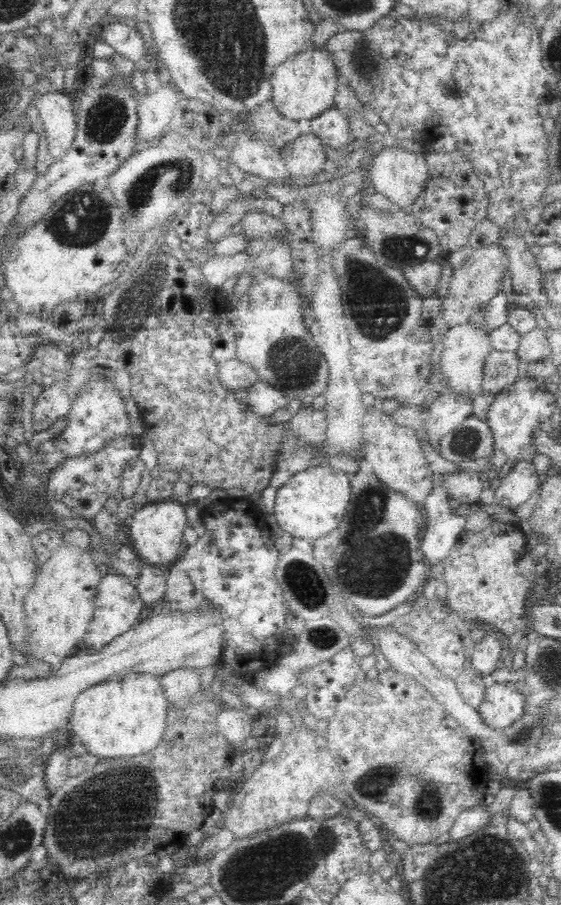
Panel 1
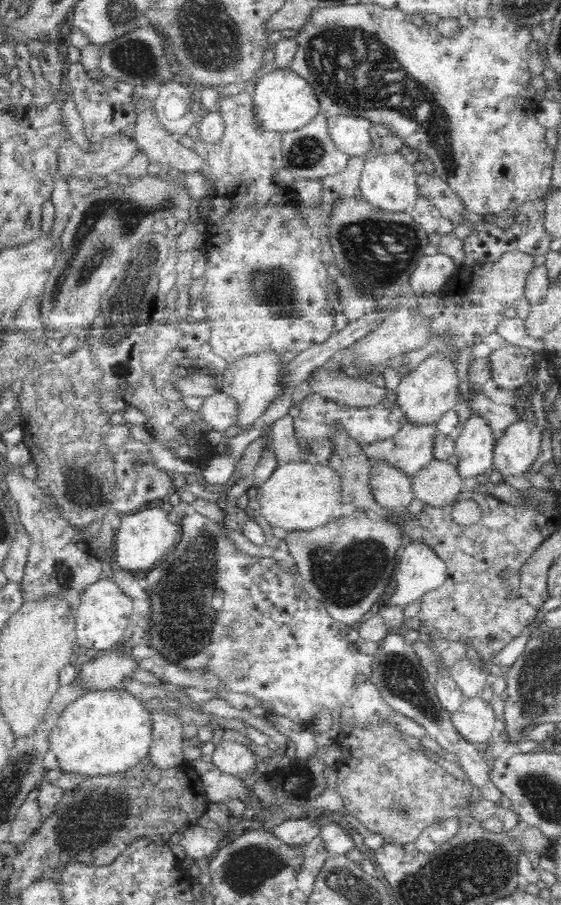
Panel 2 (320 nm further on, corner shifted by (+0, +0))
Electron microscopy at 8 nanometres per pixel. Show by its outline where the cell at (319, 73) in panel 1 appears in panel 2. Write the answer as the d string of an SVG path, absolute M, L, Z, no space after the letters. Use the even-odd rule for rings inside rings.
M288 66L268 69L262 77L258 78L252 100L258 121L268 131L293 132L307 126L318 114L322 113L320 99L316 95L315 88L303 76L288 69Z

